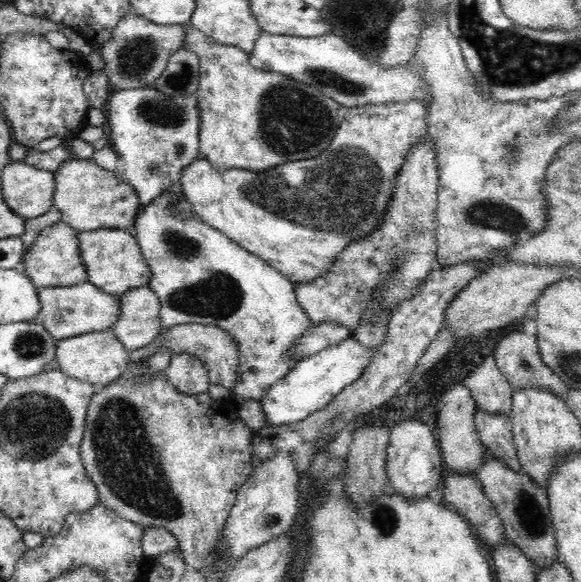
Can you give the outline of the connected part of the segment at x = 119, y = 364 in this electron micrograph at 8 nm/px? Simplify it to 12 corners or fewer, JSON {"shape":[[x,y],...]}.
{"shape":[[110,330],[57,340],[59,371],[98,387],[131,364]]}

